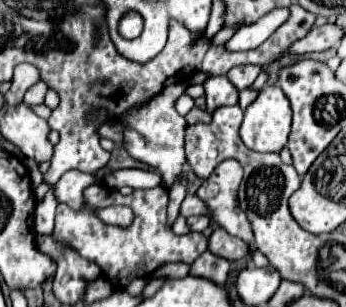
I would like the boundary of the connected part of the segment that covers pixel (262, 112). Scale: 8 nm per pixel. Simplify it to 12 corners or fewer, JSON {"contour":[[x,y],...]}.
{"contour":[[265,84],[247,106],[239,136],[255,152],[287,144],[291,108]]}

